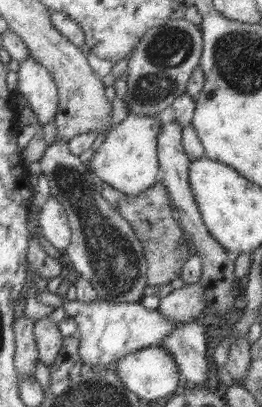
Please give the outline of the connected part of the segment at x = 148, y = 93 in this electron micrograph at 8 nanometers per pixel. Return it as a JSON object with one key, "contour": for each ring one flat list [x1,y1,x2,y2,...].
{"contour":[[185,17,169,20,164,24,157,29,149,29,128,59,129,71,124,101,131,114,158,116,161,111,172,104,178,95,186,91,191,72,195,66,200,65,200,55,203,50,203,37,200,30]]}

